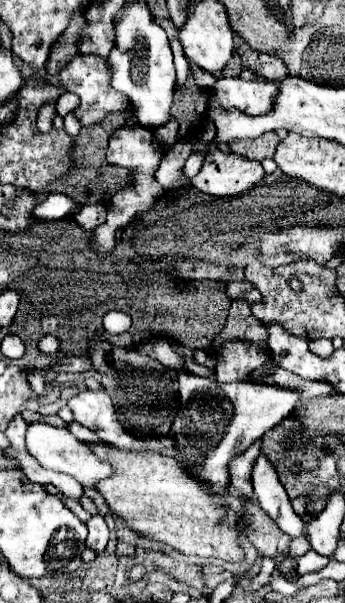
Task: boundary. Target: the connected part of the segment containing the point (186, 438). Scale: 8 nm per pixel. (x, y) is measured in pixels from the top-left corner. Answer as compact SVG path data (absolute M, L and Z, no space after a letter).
M178 372L180 408L172 432L176 432L176 456L200 480L226 486L226 466L230 458L242 454L256 438L288 418L300 404L300 392L292 388L276 388L274 384L256 384L240 380L222 384L216 378L200 378Z

